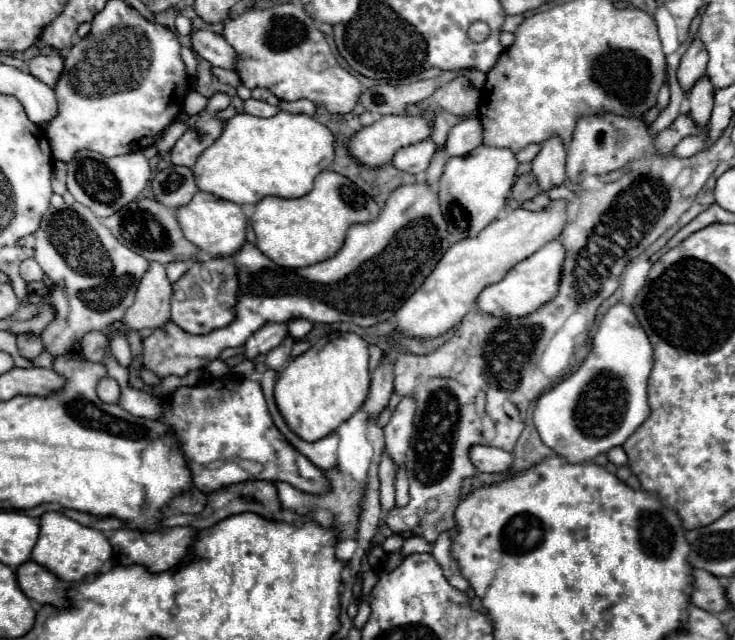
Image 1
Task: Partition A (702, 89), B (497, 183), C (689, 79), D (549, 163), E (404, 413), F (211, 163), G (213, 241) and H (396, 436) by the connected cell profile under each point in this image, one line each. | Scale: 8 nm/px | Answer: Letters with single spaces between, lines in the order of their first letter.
A
B
C
D
E H
F
G

